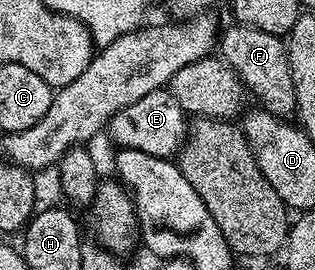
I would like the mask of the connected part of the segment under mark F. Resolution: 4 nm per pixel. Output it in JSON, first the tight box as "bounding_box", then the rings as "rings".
{"bounding_box":[216,22,298,118],"rings":[[[230,22],[227,28],[225,25],[221,29],[216,48],[221,59],[241,78],[243,87],[253,99],[254,96],[258,99],[255,101],[261,107],[283,118],[295,115],[298,103],[292,82],[288,44],[283,37],[268,34],[268,30],[256,30],[256,26]]]}

